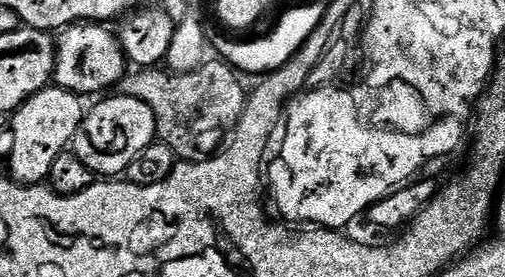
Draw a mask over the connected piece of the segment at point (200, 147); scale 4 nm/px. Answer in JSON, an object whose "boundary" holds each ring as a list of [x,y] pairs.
{"boundary":[[[207,61],[195,71],[185,73],[171,73],[166,69],[134,69],[127,73],[117,85],[117,94],[136,97],[154,110],[158,126],[157,138],[179,160],[199,163],[212,155],[217,155],[219,151],[223,150],[235,125],[242,119],[248,98],[247,88],[242,88],[242,83],[238,80],[240,78],[239,72],[235,68],[225,61],[217,62]]]}

